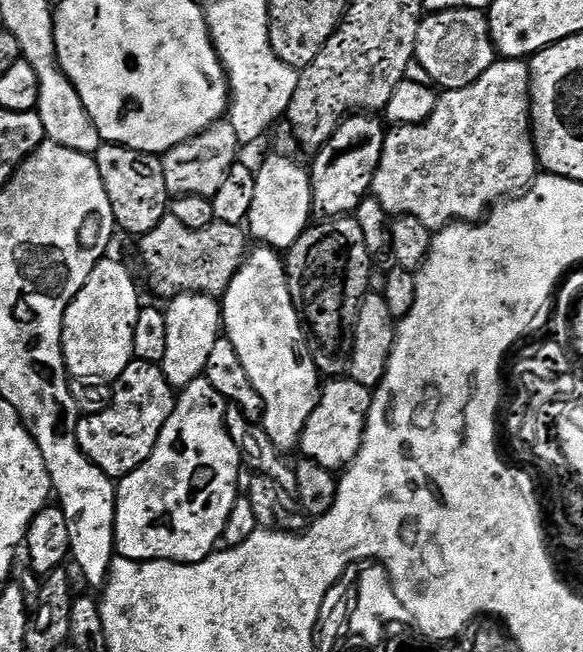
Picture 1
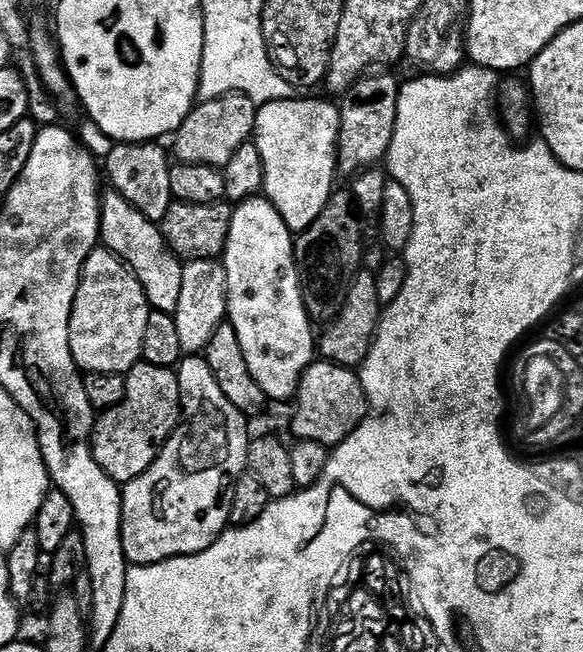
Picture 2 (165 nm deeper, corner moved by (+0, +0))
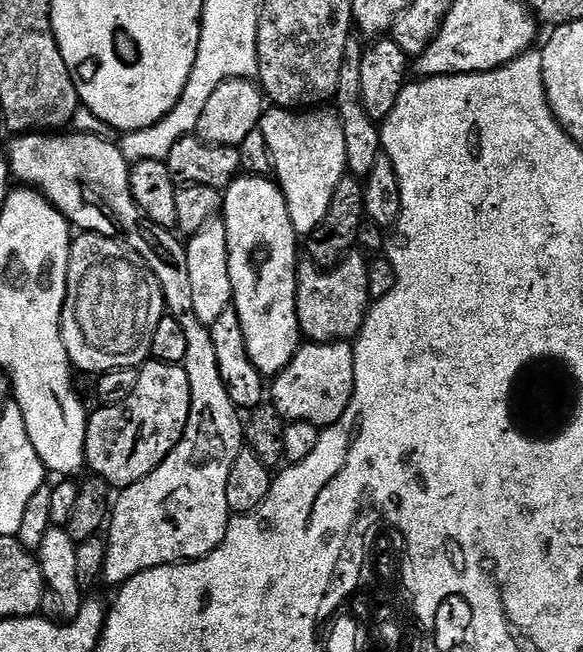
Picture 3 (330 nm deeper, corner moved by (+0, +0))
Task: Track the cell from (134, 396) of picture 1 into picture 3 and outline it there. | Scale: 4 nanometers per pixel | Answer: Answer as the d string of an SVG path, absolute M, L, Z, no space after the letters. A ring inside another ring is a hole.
M145 360L144 365L139 365L138 380L131 394L125 400L105 403L100 406L104 408L88 417L84 451L87 467L116 490L137 484L172 453L190 414L190 380L183 364Z

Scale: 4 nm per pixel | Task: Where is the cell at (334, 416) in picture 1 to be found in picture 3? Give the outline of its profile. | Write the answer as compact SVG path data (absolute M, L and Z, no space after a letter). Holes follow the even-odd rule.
M305 343L292 361L280 371L270 384L270 402L285 421L310 422L323 430L337 424L346 410L354 390L354 354L352 344Z

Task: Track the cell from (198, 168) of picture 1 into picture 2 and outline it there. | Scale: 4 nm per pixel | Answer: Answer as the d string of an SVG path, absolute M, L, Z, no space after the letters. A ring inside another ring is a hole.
M223 96L197 103L191 114L175 132L175 159L182 164L197 164L224 169L226 162L234 158L238 146L249 143L256 130L257 105L242 96Z

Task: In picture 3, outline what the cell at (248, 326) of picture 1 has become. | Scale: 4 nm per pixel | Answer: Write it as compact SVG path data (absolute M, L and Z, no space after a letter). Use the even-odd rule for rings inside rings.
M241 174L223 193L232 302L242 324L250 362L265 378L274 378L302 347L296 313L296 243L298 237L286 210L280 185L268 176Z

